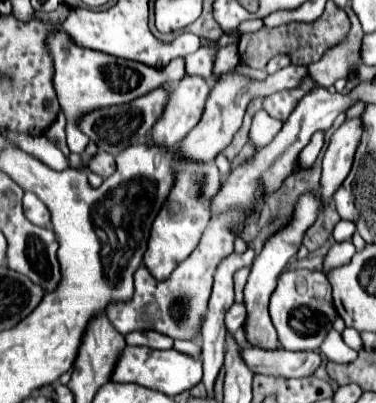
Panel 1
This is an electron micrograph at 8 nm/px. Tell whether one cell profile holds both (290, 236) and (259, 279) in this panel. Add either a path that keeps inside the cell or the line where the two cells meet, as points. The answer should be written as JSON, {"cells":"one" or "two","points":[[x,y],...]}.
{"cells":"one","points":[[278,239]]}

